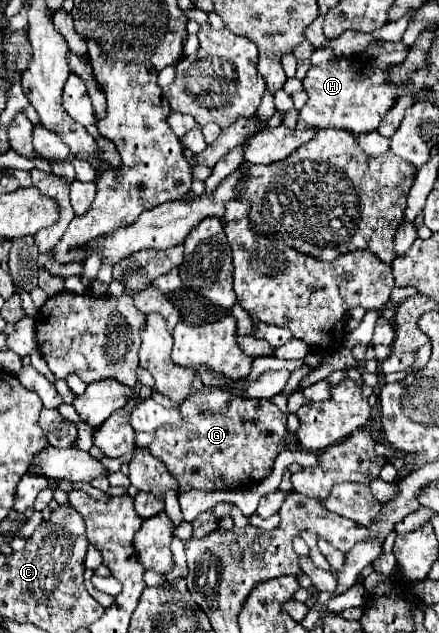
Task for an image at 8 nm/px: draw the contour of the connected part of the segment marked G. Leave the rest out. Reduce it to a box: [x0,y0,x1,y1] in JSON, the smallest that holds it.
[147,388,297,494]

